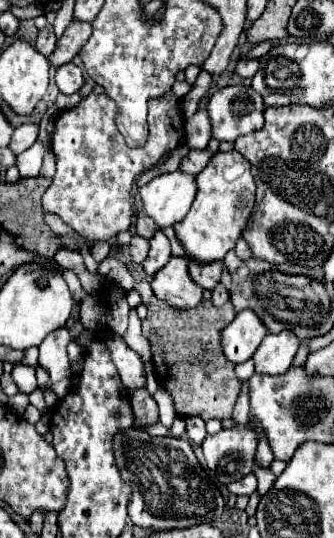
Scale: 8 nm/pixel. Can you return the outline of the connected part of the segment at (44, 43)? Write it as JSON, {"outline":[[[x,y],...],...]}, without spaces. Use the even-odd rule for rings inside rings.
{"outline":[[[47,24],[43,30],[39,30],[35,48],[37,48],[43,56],[49,56],[49,54],[55,50],[55,32],[53,32],[53,26],[51,26],[51,24]]]}

